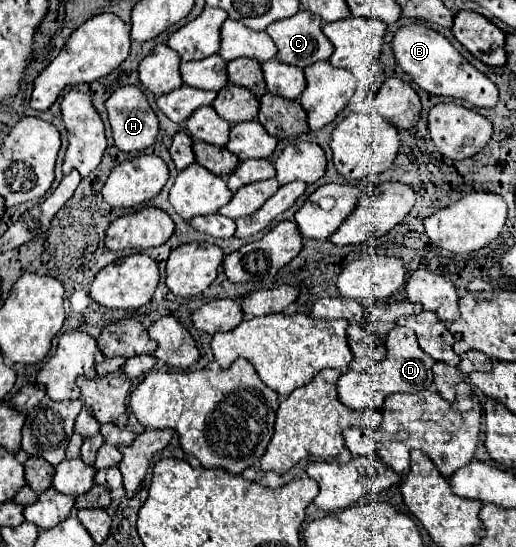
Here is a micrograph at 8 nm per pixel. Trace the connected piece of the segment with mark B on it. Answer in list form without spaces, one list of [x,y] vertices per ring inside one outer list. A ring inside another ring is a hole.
[[[407,24],[399,28],[393,36],[393,54],[397,64],[403,68],[405,74],[413,78],[413,82],[429,94],[457,98],[473,104],[475,108],[491,108],[497,104],[497,86],[473,68],[455,48],[453,44],[433,28],[423,24]]]

